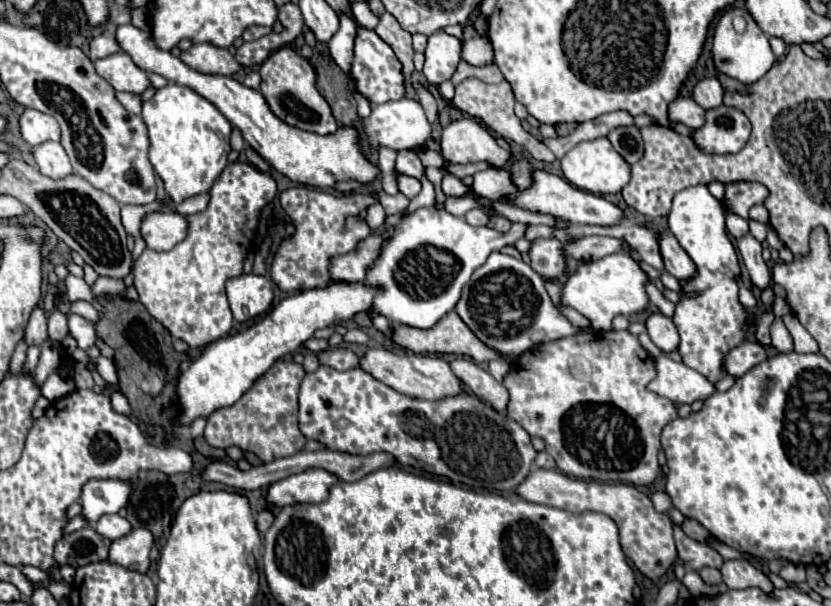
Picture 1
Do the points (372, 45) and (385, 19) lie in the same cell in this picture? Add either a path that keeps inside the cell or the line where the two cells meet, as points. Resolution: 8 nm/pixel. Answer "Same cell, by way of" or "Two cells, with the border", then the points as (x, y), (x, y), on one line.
Two cells, with the border (375, 31), (394, 51), (396, 58), (398, 58), (402, 65), (402, 74), (405, 76), (405, 79)

